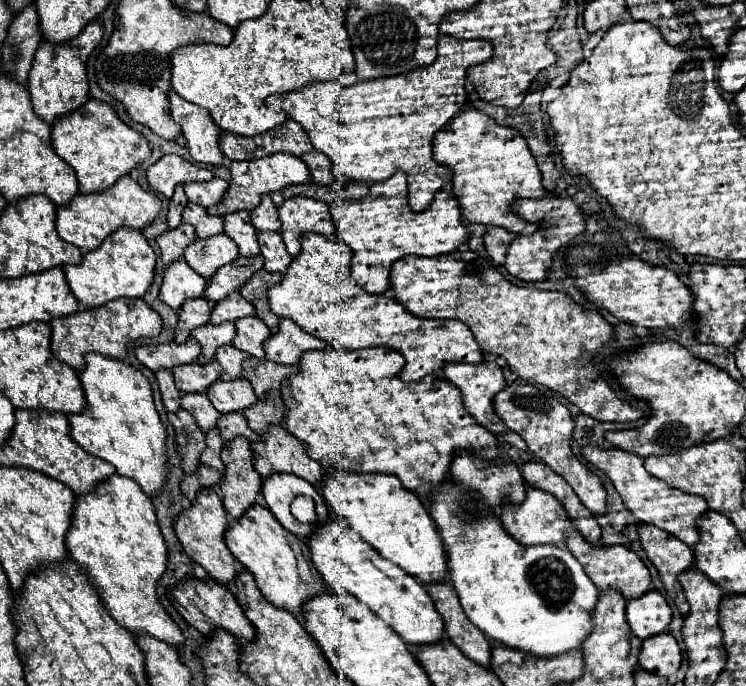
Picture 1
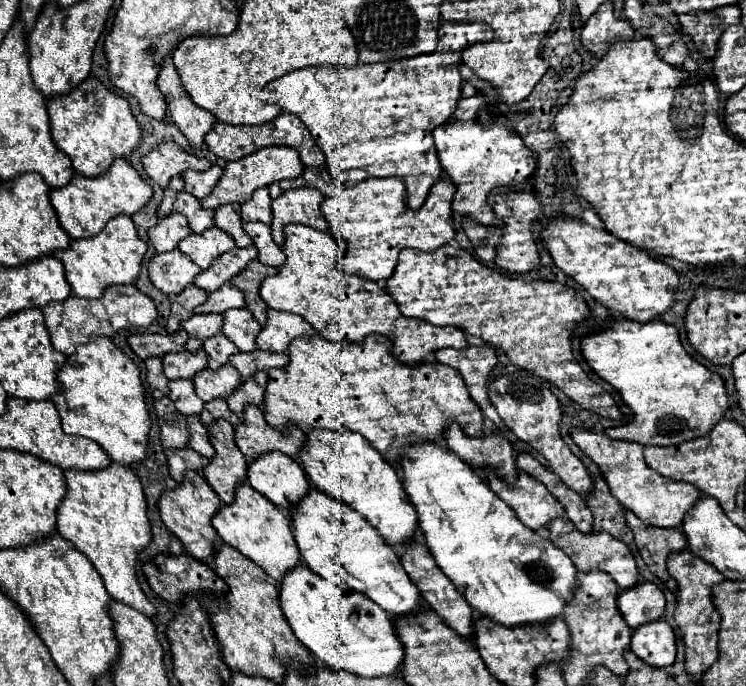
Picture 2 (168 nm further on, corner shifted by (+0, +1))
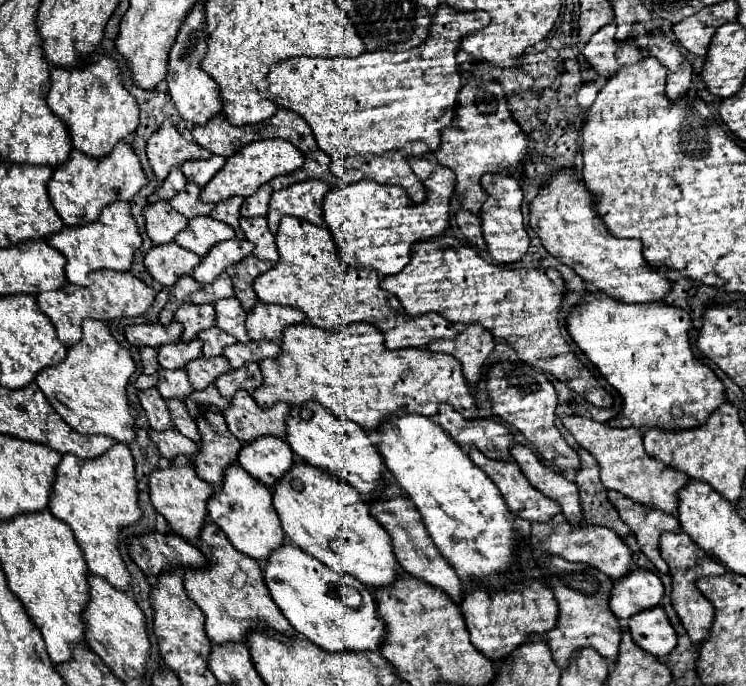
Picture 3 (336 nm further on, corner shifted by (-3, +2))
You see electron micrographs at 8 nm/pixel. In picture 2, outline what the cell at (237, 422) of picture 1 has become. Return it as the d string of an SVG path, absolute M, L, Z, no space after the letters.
M211 400L211 402L207 402L207 404L205 404L205 410L201 412L199 418L201 418L201 422L203 422L205 426L211 426L211 424L213 424L215 420L219 420L219 418L231 422L233 426L239 426L239 422L243 422L239 416L235 416L235 414L229 410L229 406L227 406L225 400Z

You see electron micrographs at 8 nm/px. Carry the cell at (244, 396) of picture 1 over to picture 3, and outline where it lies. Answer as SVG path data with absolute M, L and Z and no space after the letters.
M222 355L218 357L200 357L200 359L192 359L190 363L186 363L186 373L188 379L192 383L194 389L206 389L210 383L214 383L214 379L226 371L232 371L228 359L224 359Z

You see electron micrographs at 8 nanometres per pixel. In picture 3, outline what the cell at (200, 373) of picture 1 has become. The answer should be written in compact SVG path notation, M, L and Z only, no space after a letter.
M192 339L190 343L176 341L158 347L158 363L164 369L182 369L188 361L198 359L202 355L202 341Z

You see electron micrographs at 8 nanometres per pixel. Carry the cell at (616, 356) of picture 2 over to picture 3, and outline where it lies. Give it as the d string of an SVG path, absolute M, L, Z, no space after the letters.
M590 293L588 297L584 297L582 301L576 303L576 307L566 315L566 327L568 327L568 333L570 337L574 339L574 343L586 353L586 357L600 369L600 373L604 375L604 379L622 395L622 411L612 419L612 425L614 427L636 427L636 429L648 429L648 427L662 427L662 429L690 429L690 427L696 427L700 423L704 423L708 419L708 415L718 409L718 405L722 405L726 401L726 393L724 393L724 385L722 381L714 375L714 371L710 367L706 367L702 361L698 361L692 351L690 351L690 335L688 331L692 329L692 319L686 311L678 309L678 307L672 307L672 305L666 305L662 301L658 303L622 303L622 301L616 301L612 299L610 295L606 293Z

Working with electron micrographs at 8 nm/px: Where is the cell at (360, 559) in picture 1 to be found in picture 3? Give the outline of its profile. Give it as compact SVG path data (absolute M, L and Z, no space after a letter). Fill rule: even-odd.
M300 461L292 465L272 491L272 505L282 521L282 529L300 549L308 551L338 575L350 573L370 589L388 587L398 579L398 563L388 533L370 515L368 501L354 491L350 483L330 479L330 473ZM294 477L302 481L300 491L290 485L290 479Z

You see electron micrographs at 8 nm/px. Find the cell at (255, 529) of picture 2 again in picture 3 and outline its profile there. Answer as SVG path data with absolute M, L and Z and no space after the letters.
M232 463L224 471L224 479L220 489L208 499L208 515L210 519L226 533L230 543L248 557L264 563L276 547L284 541L284 531L280 527L280 519L272 507L272 493L258 479L246 473L238 463Z

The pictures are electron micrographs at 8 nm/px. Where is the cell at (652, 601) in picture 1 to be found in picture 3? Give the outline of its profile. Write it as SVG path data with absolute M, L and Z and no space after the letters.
M634 569L614 581L610 591L610 611L620 621L626 621L644 609L656 607L662 595L664 587L656 573L648 569Z

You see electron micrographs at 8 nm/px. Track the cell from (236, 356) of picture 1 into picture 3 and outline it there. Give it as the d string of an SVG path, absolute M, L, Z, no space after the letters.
M208 327L204 331L198 333L198 339L204 343L202 347L202 355L204 357L216 357L222 355L222 349L226 345L232 345L236 339L228 333L224 333L220 327Z

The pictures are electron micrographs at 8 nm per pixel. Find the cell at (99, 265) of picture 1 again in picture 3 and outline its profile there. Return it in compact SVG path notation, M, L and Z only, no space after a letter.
M114 201L104 207L98 221L86 223L82 227L64 227L58 233L46 237L46 243L58 249L66 257L66 279L74 285L86 285L86 277L98 269L128 271L134 259L134 251L142 245L134 217L130 215L128 201Z

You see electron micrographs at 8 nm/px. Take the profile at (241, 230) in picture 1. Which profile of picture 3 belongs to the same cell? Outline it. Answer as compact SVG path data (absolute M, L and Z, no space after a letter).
M240 195L230 197L230 199L226 199L226 201L220 201L220 203L214 207L214 211L210 213L210 217L218 219L218 221L222 221L222 223L228 223L228 225L234 227L234 231L238 231L238 229L240 229L238 221L240 221L240 205L242 205L242 201L244 201L244 197L240 197Z

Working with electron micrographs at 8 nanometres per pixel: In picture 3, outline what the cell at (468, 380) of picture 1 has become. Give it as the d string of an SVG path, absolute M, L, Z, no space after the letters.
M474 323L474 325L468 325L454 339L430 341L428 349L434 353L454 355L462 363L464 377L468 381L472 381L470 385L474 387L476 381L480 379L480 371L482 371L482 365L484 365L488 353L494 349L494 337L488 329Z

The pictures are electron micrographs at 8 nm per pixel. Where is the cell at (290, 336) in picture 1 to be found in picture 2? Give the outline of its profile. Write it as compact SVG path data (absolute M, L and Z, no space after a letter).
M267 310L267 324L257 336L257 348L265 352L287 352L291 340L315 336L315 328L297 314Z

